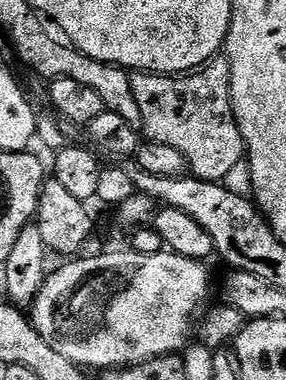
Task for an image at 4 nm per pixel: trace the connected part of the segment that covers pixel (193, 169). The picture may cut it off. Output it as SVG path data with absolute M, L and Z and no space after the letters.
M226 54L215 55L202 67L181 75L137 71L131 75L131 84L137 109L141 109L142 134L177 149L186 170L196 179L220 182L233 165L244 162L243 134L231 104L231 66Z

